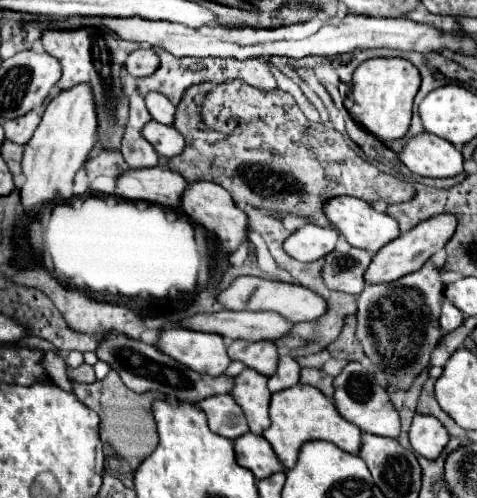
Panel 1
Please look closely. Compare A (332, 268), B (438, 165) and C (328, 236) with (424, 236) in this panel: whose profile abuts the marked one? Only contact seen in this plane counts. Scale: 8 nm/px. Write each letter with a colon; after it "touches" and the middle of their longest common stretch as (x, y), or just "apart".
A: touches (366, 270)
B: apart
C: apart

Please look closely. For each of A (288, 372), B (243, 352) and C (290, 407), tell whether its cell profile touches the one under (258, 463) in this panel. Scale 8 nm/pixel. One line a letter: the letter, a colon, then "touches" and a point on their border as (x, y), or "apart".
A: apart
B: apart
C: touches (275, 452)

